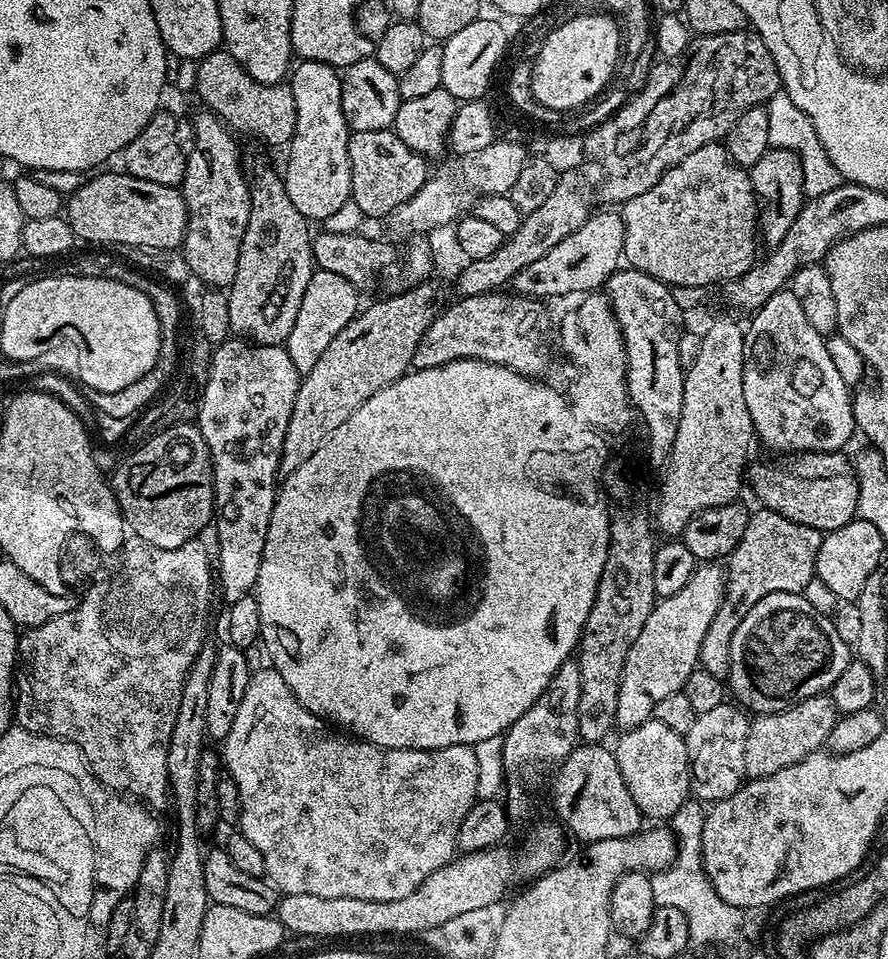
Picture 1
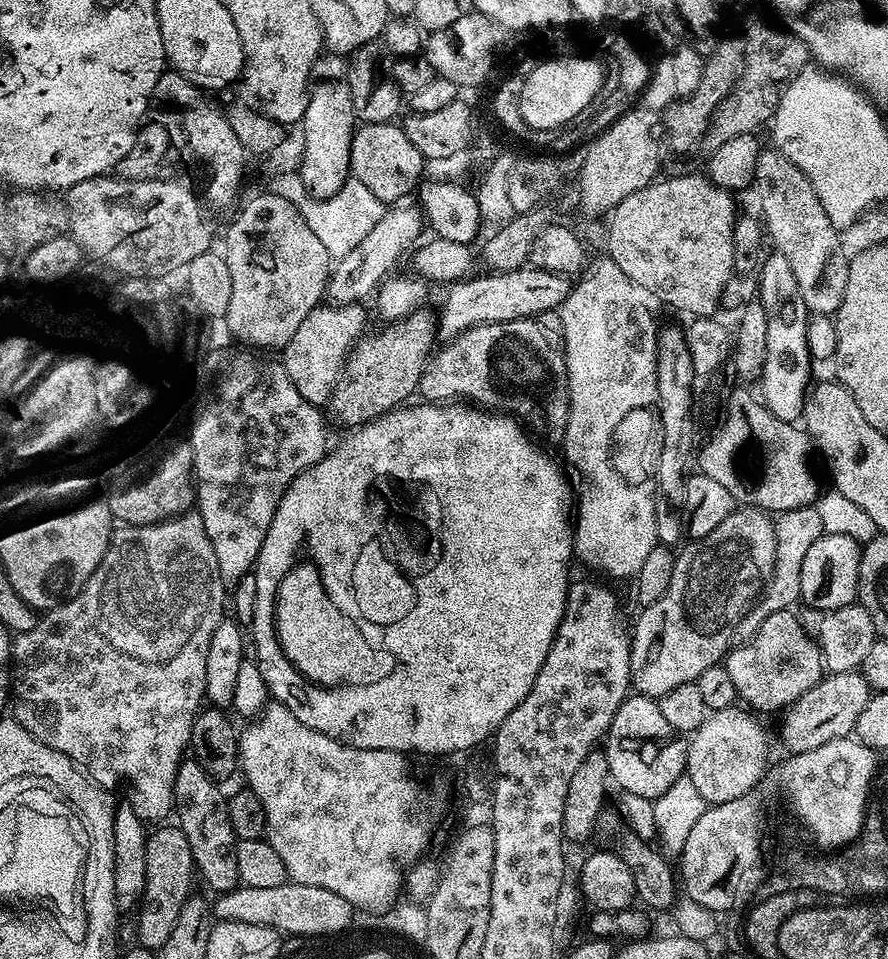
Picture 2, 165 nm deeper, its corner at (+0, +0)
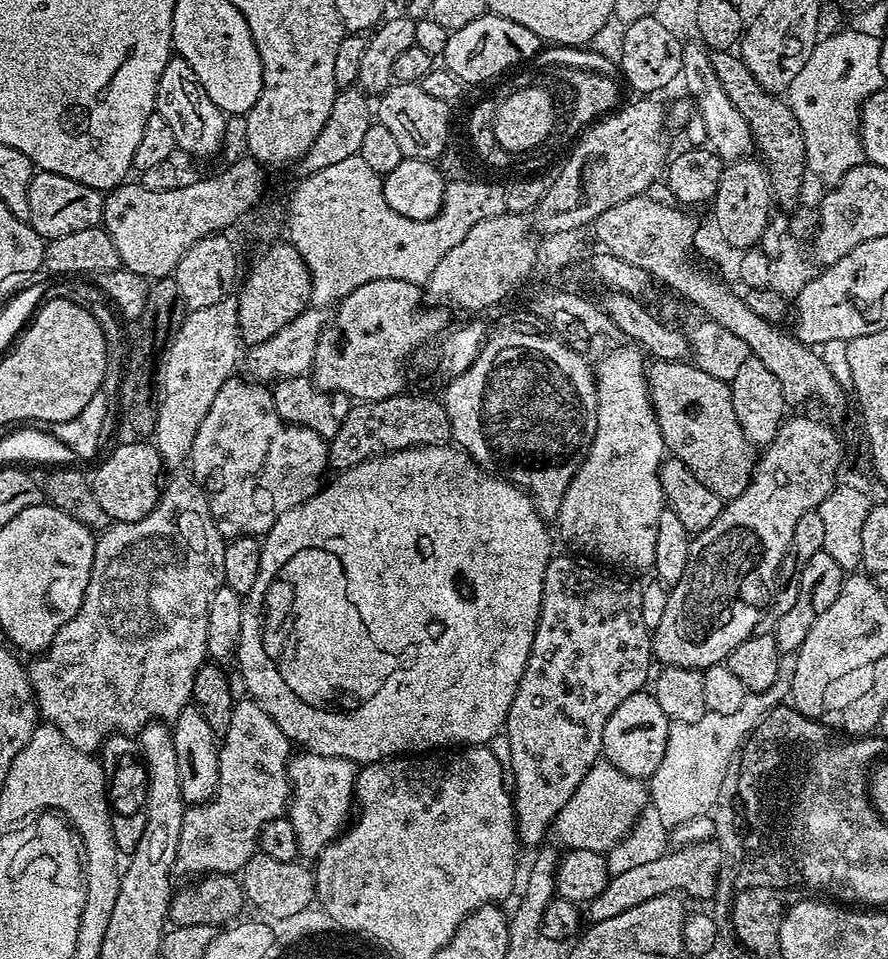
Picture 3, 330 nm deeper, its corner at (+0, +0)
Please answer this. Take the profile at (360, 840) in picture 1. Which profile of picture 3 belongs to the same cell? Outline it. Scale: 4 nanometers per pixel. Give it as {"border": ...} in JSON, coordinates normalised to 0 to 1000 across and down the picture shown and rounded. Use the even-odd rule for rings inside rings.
{"border":[[[341,782],[334,785],[325,791],[323,800],[327,833],[322,850],[331,861],[331,870],[336,872],[338,893],[355,895],[387,867],[398,850],[403,801],[396,794],[385,790],[372,790]]]}

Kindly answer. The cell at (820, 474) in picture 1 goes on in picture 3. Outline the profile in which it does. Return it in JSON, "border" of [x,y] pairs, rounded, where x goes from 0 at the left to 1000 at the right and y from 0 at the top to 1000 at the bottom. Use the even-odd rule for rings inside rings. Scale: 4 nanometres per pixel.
{"border":[[[734,375],[727,384],[727,395],[730,413],[734,417],[734,426],[741,440],[741,448],[748,458],[749,468],[760,479],[773,482],[773,486],[777,486],[777,494],[782,494],[782,498],[786,498],[791,507],[804,511],[804,515],[809,515],[812,521],[819,523],[836,516],[847,501],[854,471],[840,457],[840,453],[836,453],[836,444],[831,444],[821,397],[804,394],[779,377],[770,375]]]}

